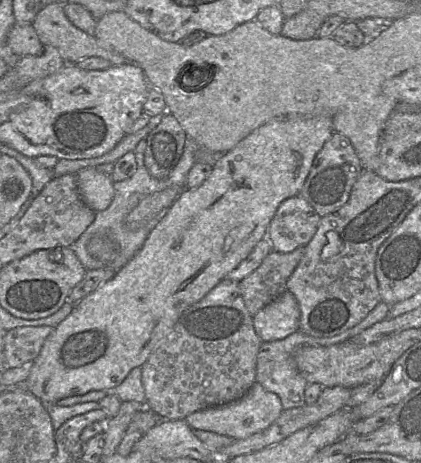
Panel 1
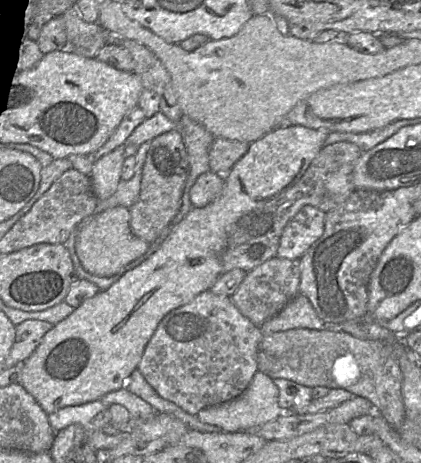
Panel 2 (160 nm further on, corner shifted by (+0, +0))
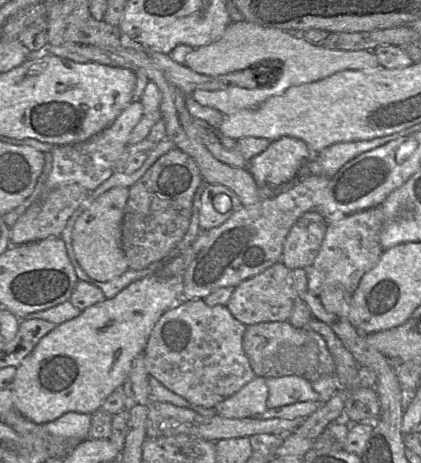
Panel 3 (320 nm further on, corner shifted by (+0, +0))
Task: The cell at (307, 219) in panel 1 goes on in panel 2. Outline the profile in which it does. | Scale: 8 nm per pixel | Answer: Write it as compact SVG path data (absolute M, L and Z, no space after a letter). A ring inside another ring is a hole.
M304 206L287 223L280 238L277 256L300 259L323 235L326 213L313 206Z

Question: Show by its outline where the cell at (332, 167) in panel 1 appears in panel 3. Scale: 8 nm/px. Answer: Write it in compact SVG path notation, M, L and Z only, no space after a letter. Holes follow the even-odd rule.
M308 175L290 190L276 197L266 197L253 207L241 206L223 224L201 231L192 243L192 258L184 273L181 300L204 299L222 287L236 287L241 282L262 273L281 261L285 239L295 222L306 212L318 209L326 196L329 177Z

